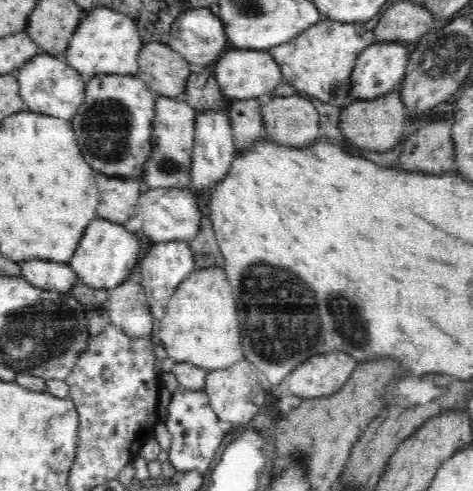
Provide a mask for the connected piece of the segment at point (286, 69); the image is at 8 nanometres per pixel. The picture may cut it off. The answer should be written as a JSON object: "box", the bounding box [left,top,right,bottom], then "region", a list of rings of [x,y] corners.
{"box":[268,18,369,108],"region":[[[324,18],[290,42],[270,47],[268,52],[279,64],[283,82],[293,86],[305,97],[313,95],[322,102],[342,108],[354,100],[351,97],[351,71],[369,41],[365,23],[336,22]]]}

